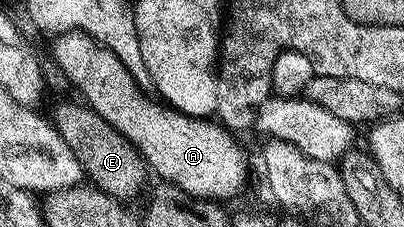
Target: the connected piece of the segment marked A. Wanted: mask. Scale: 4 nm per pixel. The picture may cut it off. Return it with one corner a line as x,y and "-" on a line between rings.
63,30
57,35
54,42
54,62
62,69
67,83
75,91
83,94
85,105
89,106
112,128
116,128
142,154
142,161
151,171
154,170
162,177
163,183
178,186
186,194
191,194
199,200
223,200
238,194
242,190
242,173
246,166
242,163
242,146
237,142
235,135
225,126
210,118
193,118
182,114
173,106
159,100
149,98
143,87
134,81
131,70
124,68
124,64
106,46
102,46
90,34
82,30

